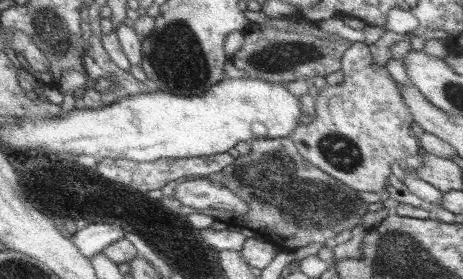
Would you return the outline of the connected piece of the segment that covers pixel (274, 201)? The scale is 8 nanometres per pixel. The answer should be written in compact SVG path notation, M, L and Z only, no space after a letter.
M288 136L284 138L250 139L250 154L235 158L232 164L209 174L208 178L221 183L228 190L234 191L250 209L244 214L230 216L230 227L242 229L248 234L258 234L261 238L268 239L280 251L295 251L312 242L324 245L328 238L337 238L342 230L353 229L362 224L362 216L368 213L368 204L361 200L358 191L342 184L332 178L311 162L305 161L297 151L293 140Z

